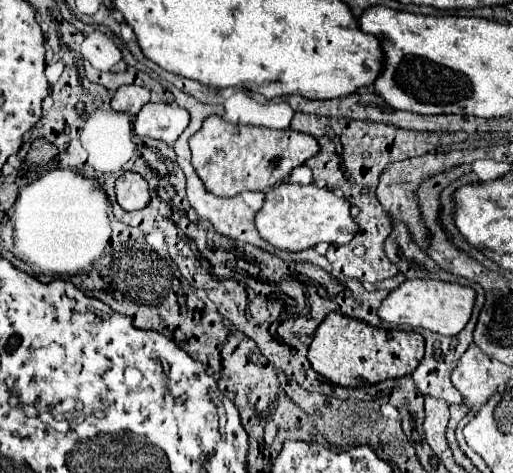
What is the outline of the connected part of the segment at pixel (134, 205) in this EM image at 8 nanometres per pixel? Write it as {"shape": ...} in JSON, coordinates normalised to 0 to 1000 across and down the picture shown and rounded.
{"shape":[[[246,366],[226,383],[226,416],[242,446],[269,446],[288,433],[288,387],[269,366]]]}

